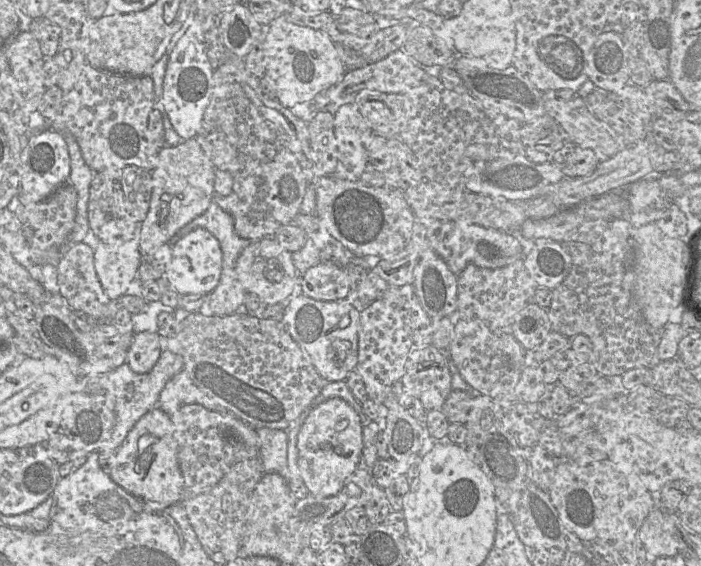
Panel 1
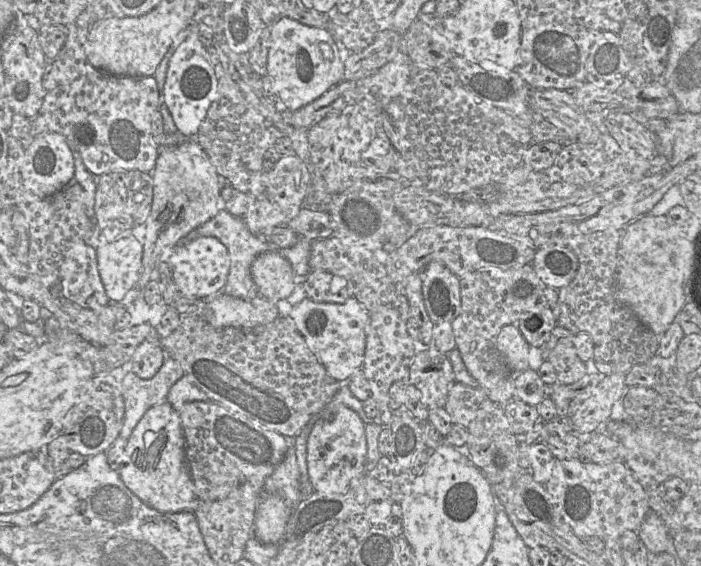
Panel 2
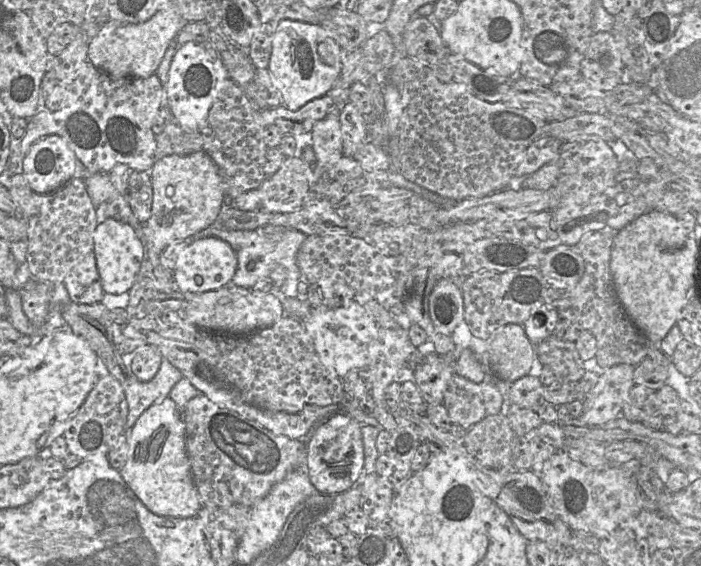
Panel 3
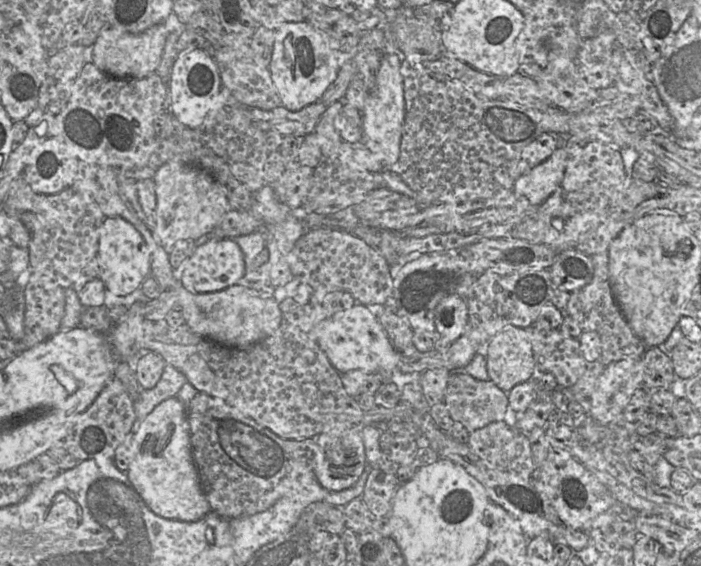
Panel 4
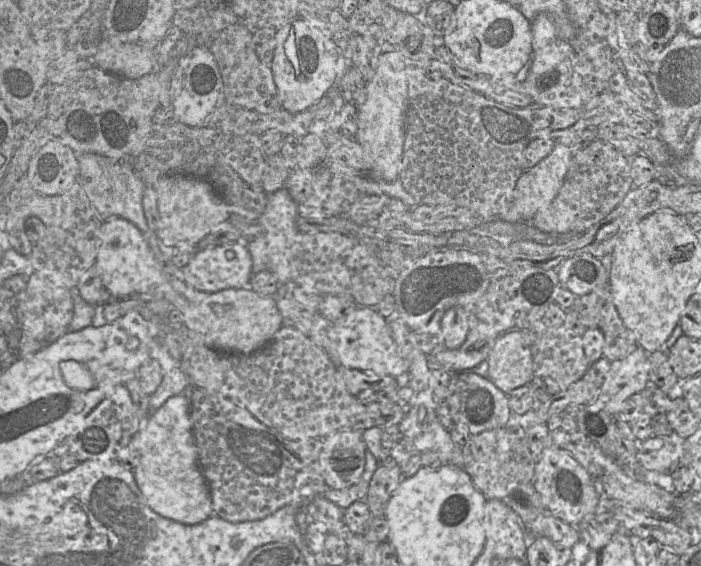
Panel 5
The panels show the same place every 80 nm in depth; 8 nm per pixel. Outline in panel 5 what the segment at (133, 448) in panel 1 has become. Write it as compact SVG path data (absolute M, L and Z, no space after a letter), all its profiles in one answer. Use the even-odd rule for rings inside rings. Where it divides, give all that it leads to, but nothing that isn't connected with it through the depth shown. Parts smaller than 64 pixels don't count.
M183 394L170 397L161 407L142 420L140 429L141 458L133 470L138 488L149 507L162 517L186 525L196 525L213 513L209 486L200 468L190 418L190 400Z

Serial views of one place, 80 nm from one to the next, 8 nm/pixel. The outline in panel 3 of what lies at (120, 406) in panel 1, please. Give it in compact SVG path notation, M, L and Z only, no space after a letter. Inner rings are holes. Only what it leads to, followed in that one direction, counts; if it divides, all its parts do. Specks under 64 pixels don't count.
M163 359L161 366L153 379L147 382L129 375L122 384L128 404L126 430L130 430L140 415L150 406L163 401L169 396L174 385L183 375L167 359Z

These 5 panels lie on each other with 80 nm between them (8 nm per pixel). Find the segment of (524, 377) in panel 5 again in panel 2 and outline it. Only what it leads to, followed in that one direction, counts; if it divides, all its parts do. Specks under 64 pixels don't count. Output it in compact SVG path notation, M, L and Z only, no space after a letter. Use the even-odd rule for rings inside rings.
M516 324L505 325L501 328L495 340L501 357L514 373L522 372L529 367L529 348Z

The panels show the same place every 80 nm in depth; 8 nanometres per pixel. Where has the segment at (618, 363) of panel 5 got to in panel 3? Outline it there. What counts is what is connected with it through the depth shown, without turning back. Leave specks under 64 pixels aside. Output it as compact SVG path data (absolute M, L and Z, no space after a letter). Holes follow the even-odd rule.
M618 364L605 369L584 398L580 418L590 426L598 426L621 415L626 397L635 385L634 369L635 366L630 364Z

